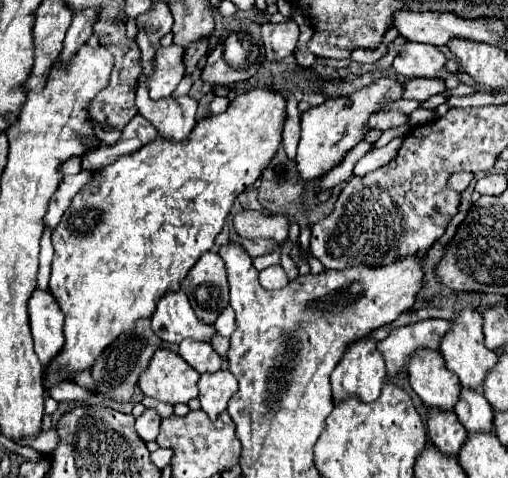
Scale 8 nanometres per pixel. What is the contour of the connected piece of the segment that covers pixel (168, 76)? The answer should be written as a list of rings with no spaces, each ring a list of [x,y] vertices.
[[[171,44],[169,48],[159,48],[153,58],[153,70],[145,82],[151,100],[171,96],[181,78],[183,78],[183,50],[175,44]]]

